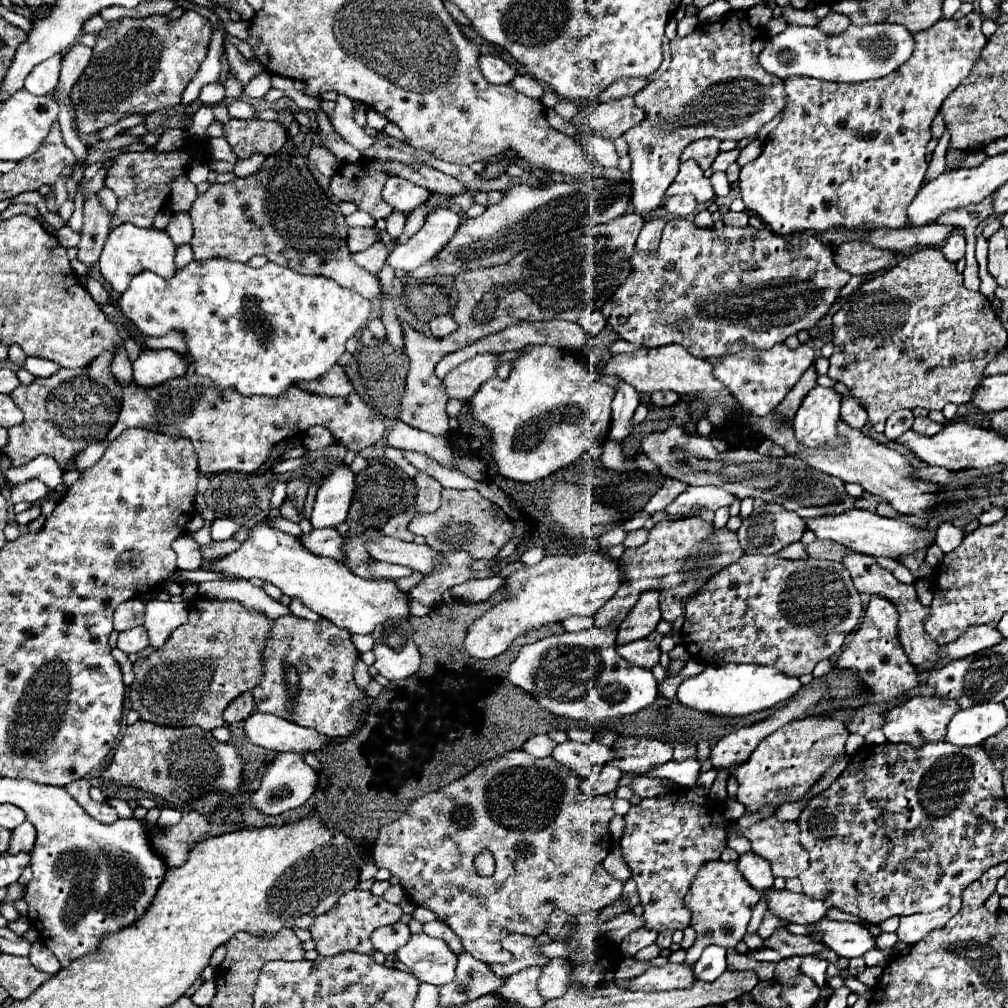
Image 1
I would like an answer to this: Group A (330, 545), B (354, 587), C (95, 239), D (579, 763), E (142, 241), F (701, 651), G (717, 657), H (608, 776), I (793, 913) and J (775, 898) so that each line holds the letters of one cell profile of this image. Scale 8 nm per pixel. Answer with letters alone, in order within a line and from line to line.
A
B
C
D
E
F G
H
I J

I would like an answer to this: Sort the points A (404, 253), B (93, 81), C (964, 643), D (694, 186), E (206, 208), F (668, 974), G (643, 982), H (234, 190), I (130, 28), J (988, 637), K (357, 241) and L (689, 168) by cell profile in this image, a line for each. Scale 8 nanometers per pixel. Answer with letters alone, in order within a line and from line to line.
A
B I
C J
D L
E H
F G
K

